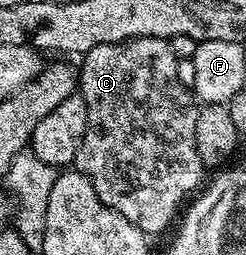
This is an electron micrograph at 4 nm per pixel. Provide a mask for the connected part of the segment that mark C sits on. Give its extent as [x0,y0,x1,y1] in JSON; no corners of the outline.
[72,36,204,234]

